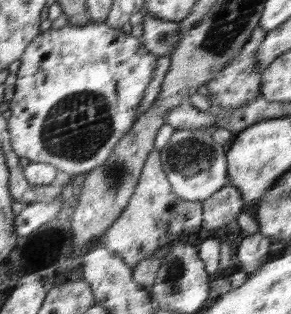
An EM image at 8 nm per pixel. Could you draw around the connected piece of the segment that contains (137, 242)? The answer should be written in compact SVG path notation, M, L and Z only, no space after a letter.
M155 148L146 159L145 168L141 172L141 180L137 184L133 198L129 200L128 206L122 211L117 222L106 230L103 244L134 269L148 256L152 257L158 248L170 244L172 240L178 240L184 234L199 230L200 222L202 222L202 202L185 201L173 192L168 174L162 168L160 152Z

